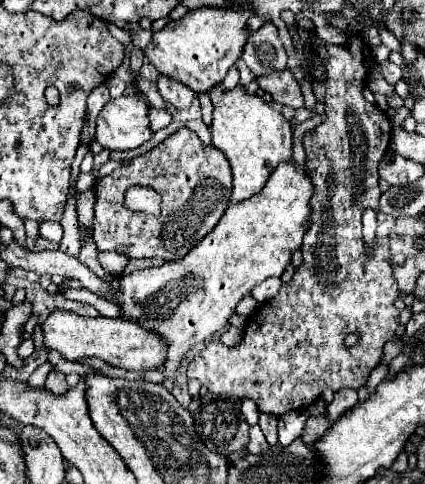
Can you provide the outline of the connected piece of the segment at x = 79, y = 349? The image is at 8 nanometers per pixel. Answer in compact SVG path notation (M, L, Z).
M53 310L49 318L41 324L45 346L57 350L65 360L77 362L85 356L97 356L111 366L133 370L133 372L147 372L147 370L161 370L165 364L167 346L159 334L137 326L131 320L111 320L111 318L83 318L73 312Z

